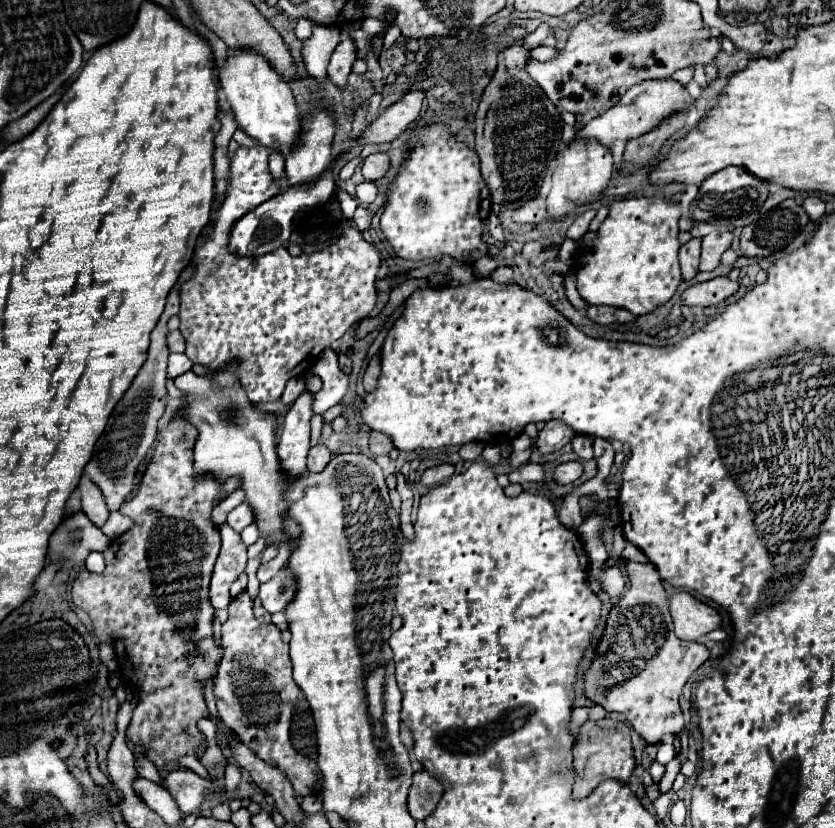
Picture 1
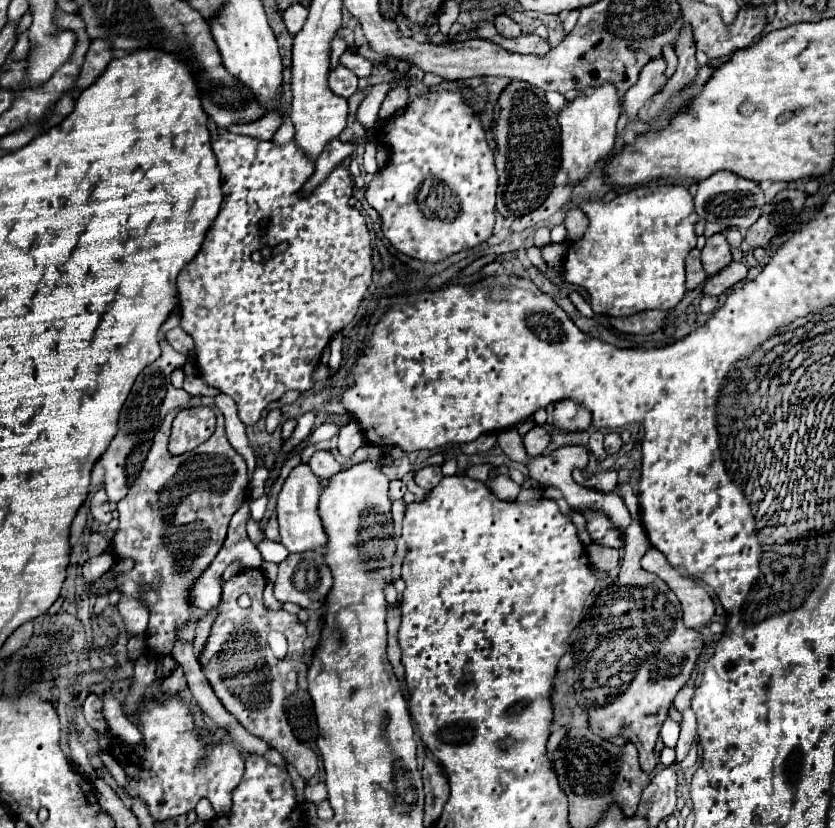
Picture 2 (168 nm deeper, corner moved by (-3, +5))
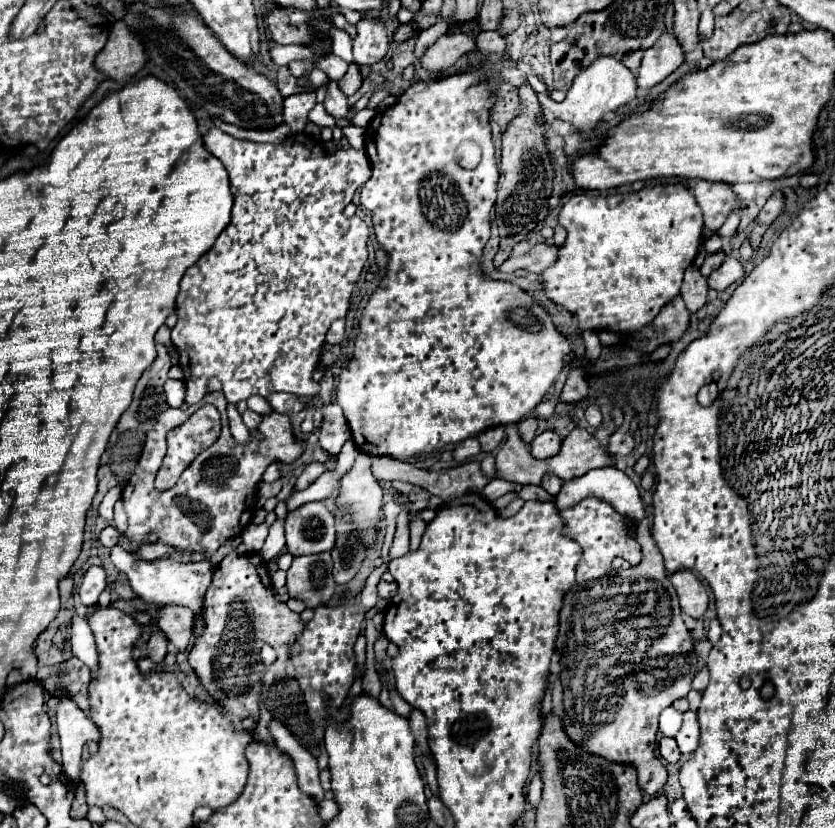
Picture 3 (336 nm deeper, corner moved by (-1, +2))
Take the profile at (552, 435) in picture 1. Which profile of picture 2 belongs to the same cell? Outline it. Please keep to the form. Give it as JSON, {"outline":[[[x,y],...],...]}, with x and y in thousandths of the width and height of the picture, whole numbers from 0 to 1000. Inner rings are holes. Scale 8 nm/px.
{"outline":[[[673,483],[663,493],[663,514],[675,522],[699,522],[707,517],[707,498],[683,483]]]}

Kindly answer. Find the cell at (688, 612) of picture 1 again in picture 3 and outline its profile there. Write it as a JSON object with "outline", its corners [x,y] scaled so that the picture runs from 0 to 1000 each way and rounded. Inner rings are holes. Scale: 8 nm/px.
{"outline":[[[810,690],[802,702],[812,716],[817,738],[831,748],[841,745],[848,736],[848,714],[838,704],[838,699],[826,690]]]}

